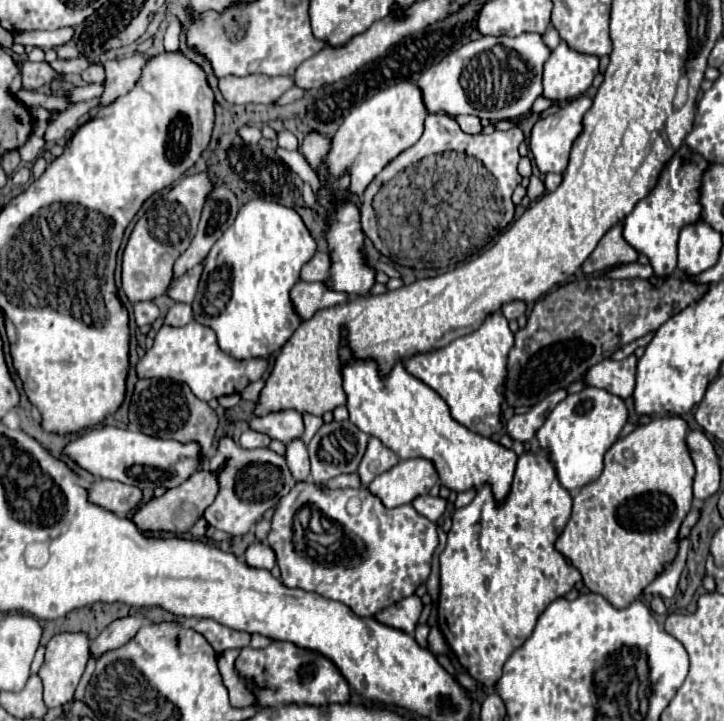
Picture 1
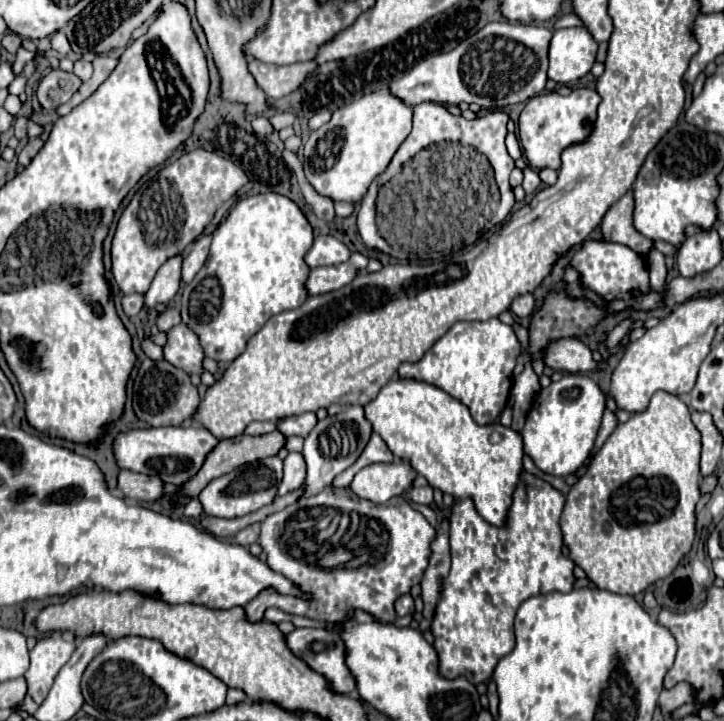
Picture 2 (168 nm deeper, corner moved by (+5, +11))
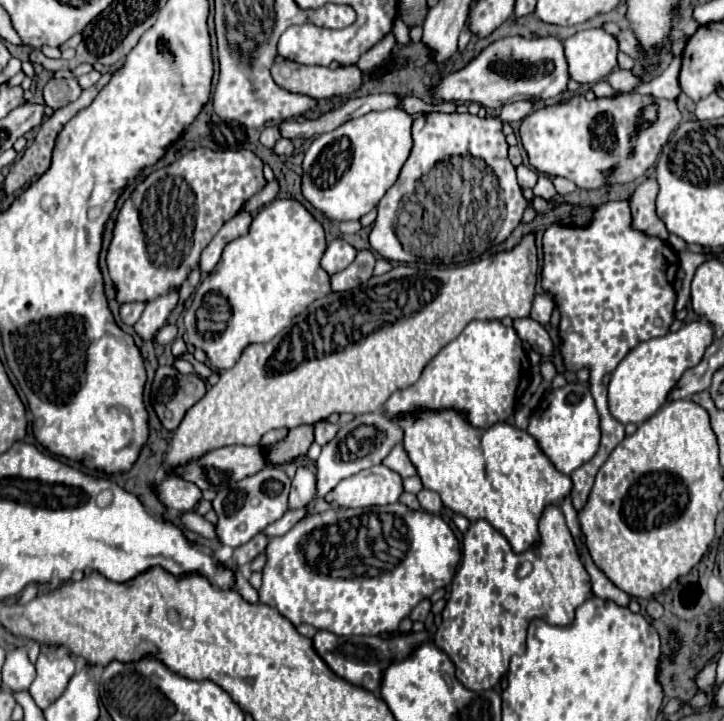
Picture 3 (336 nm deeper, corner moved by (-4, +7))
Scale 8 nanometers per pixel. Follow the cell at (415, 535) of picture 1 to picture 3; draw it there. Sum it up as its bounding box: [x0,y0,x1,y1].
[258,502,460,636]

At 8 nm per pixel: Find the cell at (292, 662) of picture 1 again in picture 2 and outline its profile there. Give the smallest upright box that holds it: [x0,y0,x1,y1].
[287,628,355,692]

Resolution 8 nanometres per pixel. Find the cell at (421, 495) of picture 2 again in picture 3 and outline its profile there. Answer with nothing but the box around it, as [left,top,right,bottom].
[418,490,442,514]

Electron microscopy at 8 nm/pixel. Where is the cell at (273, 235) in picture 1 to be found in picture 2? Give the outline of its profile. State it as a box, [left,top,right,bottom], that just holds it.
[181,194,313,362]

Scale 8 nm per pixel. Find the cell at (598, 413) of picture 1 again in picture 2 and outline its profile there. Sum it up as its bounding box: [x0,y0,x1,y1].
[521,374,605,478]

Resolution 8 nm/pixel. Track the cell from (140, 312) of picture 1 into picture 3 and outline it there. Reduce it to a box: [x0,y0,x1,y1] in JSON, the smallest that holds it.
[120,302,144,326]

